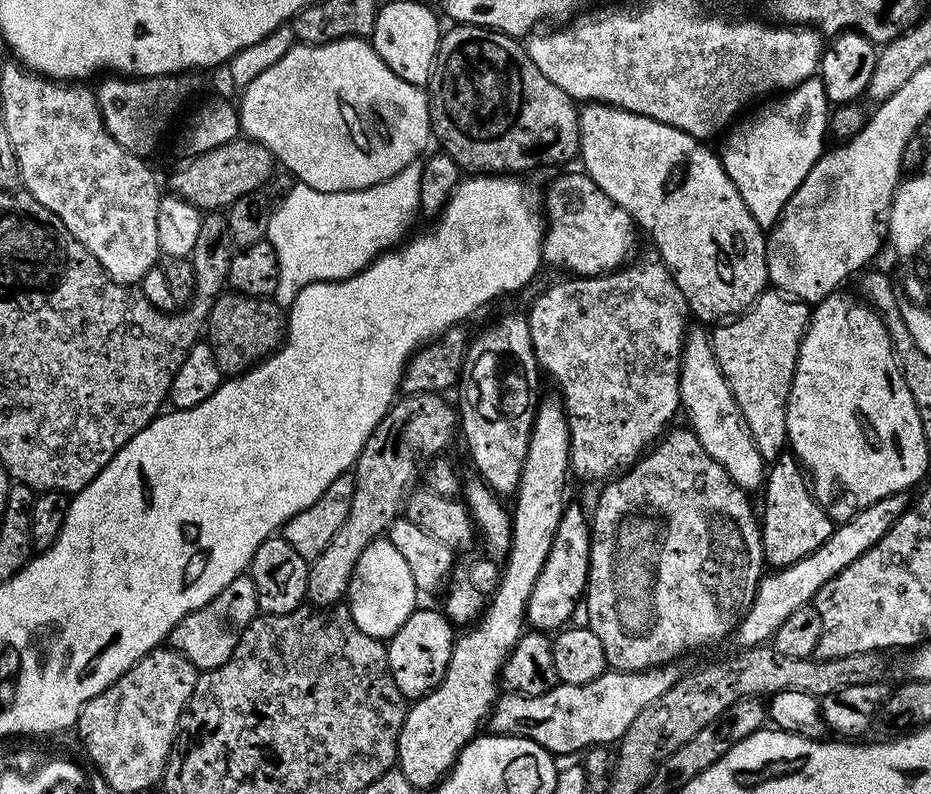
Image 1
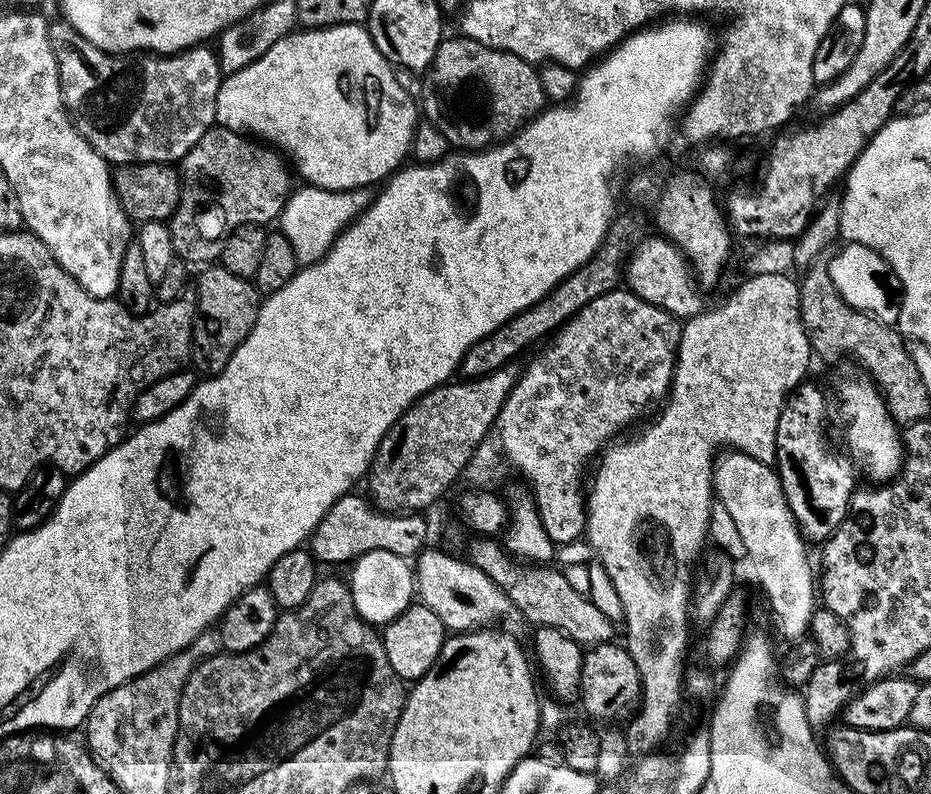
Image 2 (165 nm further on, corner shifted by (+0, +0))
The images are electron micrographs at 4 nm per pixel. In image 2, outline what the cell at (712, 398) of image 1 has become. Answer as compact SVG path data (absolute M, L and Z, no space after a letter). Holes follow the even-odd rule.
M725 451L712 469L715 499L736 527L736 536L756 571L756 580L768 595L776 628L785 642L803 640L809 635L811 616L818 607L818 580L812 577L806 541L800 535L794 514L782 494L780 475L771 464L758 462L741 452Z

